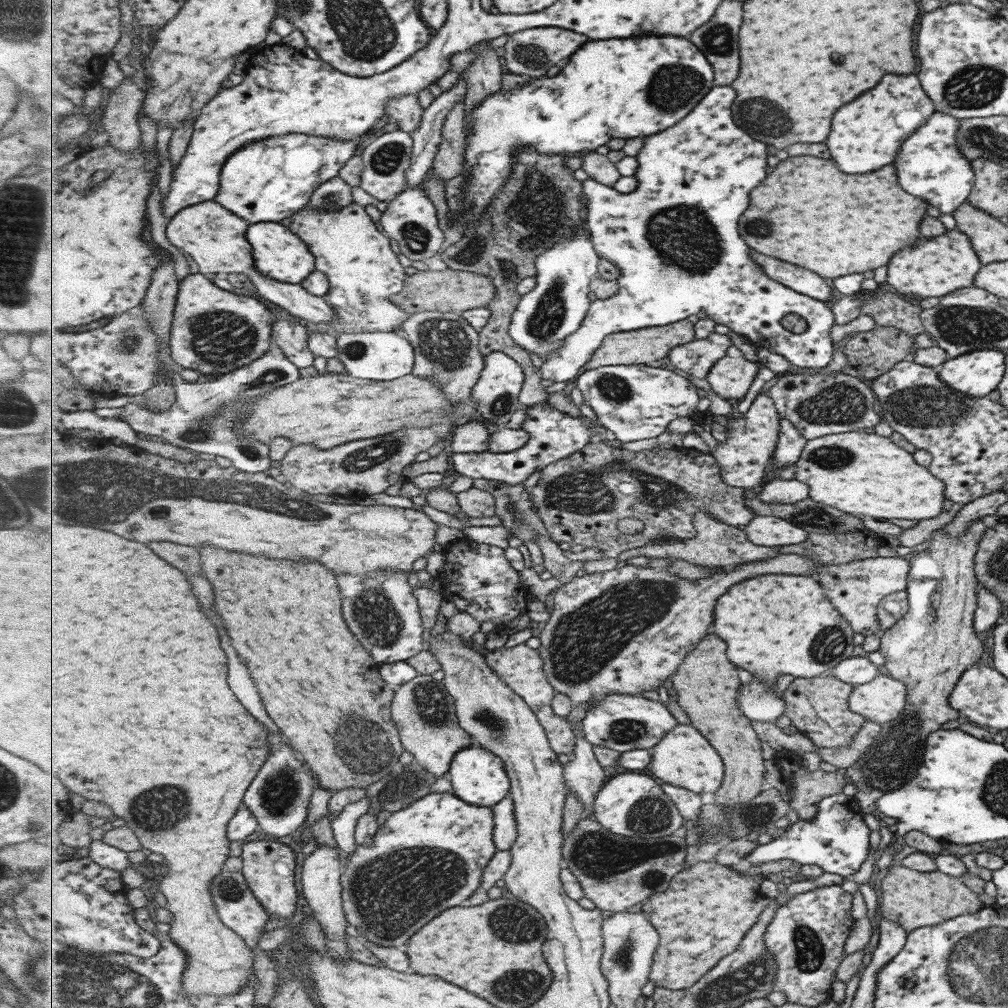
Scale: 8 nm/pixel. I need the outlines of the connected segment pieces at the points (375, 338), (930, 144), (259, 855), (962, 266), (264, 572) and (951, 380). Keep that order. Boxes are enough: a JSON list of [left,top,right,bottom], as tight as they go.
[[338,332,416,381],[893,111,974,215],[240,836,297,920],[886,228,980,299],[203,548,405,793],[937,349,1003,398]]

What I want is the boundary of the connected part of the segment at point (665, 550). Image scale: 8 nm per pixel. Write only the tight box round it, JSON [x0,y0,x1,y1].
[617,510,777,568]

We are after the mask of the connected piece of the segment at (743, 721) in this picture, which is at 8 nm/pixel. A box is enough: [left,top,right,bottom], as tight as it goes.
[671,634,766,809]

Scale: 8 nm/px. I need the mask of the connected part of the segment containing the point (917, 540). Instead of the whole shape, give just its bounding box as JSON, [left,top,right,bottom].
[896,502,963,547]

